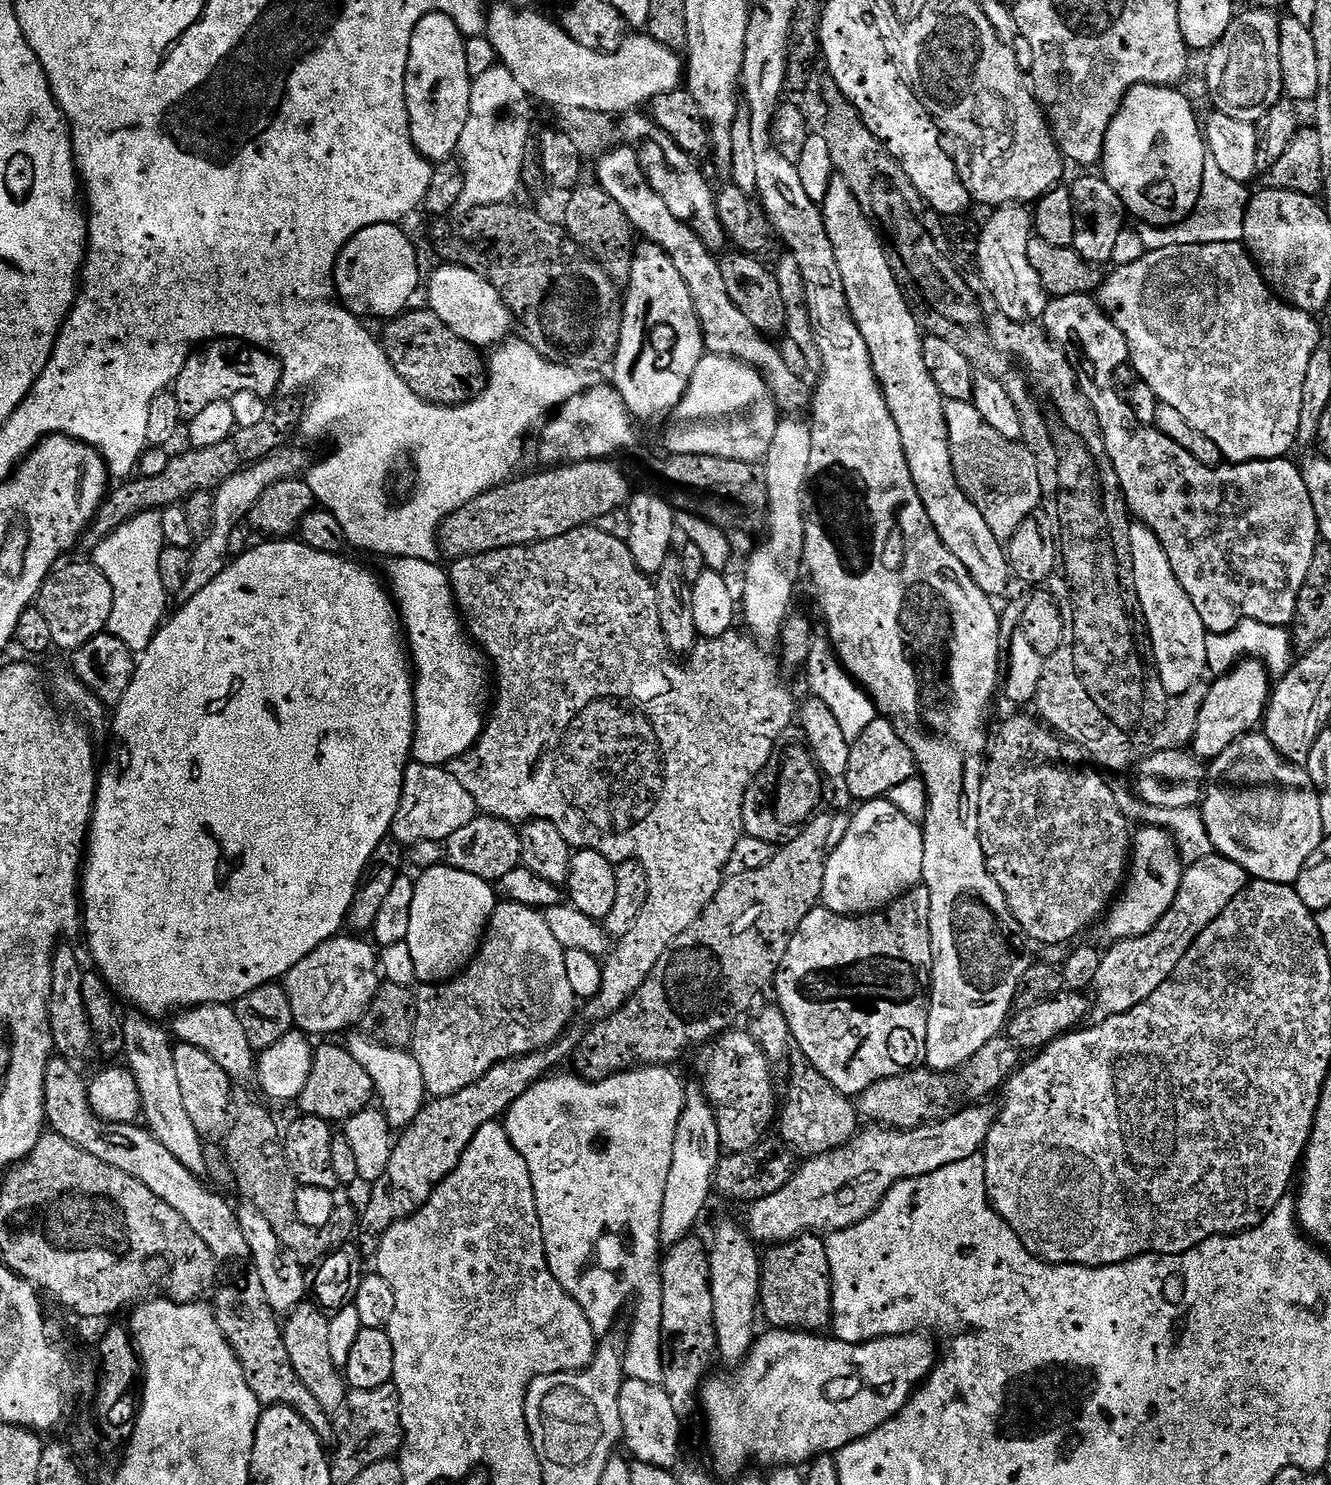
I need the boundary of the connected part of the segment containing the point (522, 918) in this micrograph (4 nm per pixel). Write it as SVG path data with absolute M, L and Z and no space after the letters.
M500 902L497 903L495 910L492 912L492 917L488 923L488 931L484 933L476 959L454 980L449 980L443 984L419 985L418 991L415 993L416 1021L414 1022L414 1038L410 1045L410 1051L413 1058L418 1062L418 1066L422 1066L423 1087L429 1097L435 1098L458 1094L458 1090L466 1090L466 1086L478 1082L478 1078L482 1078L486 1074L486 1070L490 1070L496 1064L500 1064L504 1060L513 1060L516 1056L528 1056L532 1052L541 1052L549 1044L554 1043L555 1040L560 1039L565 1032L569 1031L571 1024L568 1023L571 1022L572 1015L578 1012L578 1001L574 990L570 990L570 981L566 974L565 951L558 942L558 938L554 938L550 926L546 926L543 911L530 906L522 906L521 904Z

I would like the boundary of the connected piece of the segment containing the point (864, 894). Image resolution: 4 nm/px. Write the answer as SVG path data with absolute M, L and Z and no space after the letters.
M888 798L870 800L867 803L861 803L857 808L857 812L853 811L851 813L852 821L850 822L850 830L846 830L846 838L842 838L842 842L838 842L838 846L829 851L825 866L825 886L822 904L823 907L829 908L834 914L839 916L867 916L873 912L881 911L887 908L888 905L893 904L899 896L905 896L910 889L917 887L924 879L922 874L922 854L924 853L923 827L906 814L902 814L902 810L898 810L898 806L894 806L891 799Z

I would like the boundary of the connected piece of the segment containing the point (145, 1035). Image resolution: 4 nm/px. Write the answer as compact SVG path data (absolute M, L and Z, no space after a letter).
M143 1014L125 1015L124 1022L124 1050L123 1059L126 1061L128 1071L132 1072L138 1082L140 1090L140 1111L143 1123L186 1170L190 1170L201 1178L209 1175L209 1153L204 1153L205 1137L200 1135L199 1130L190 1119L186 1106L182 1103L182 1090L178 1083L178 1073L174 1071L174 1047L173 1037L167 1027L159 1028L153 1017Z

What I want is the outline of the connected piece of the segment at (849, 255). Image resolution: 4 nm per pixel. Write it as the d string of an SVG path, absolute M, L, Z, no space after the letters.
M839 174L833 175L830 188L826 190L822 211L830 246L834 246L834 258L838 258L842 286L846 286L850 314L858 330L862 330L862 338L866 338L866 350L870 350L874 374L886 398L886 406L890 406L894 426L898 426L898 435L902 437L906 466L910 466L910 478L914 478L918 498L922 498L922 506L926 506L926 514L930 514L930 522L938 538L942 538L942 546L966 566L978 590L999 598L1014 580L1008 554L994 530L990 530L986 518L982 518L982 510L978 510L962 486L958 486L944 417L946 401L938 386L934 386L930 370L926 370L920 323L894 278L880 233L869 222L858 198L854 198L854 190L850 190L846 178Z

